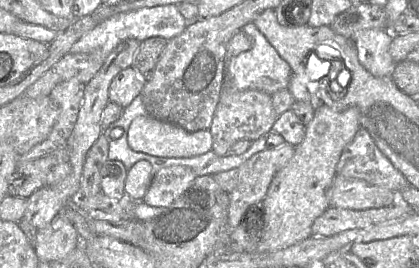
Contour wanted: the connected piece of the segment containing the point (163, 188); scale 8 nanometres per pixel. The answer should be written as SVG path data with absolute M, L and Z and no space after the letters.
M184 165L163 168L153 176L143 202L166 208L178 199L196 178L195 172Z

